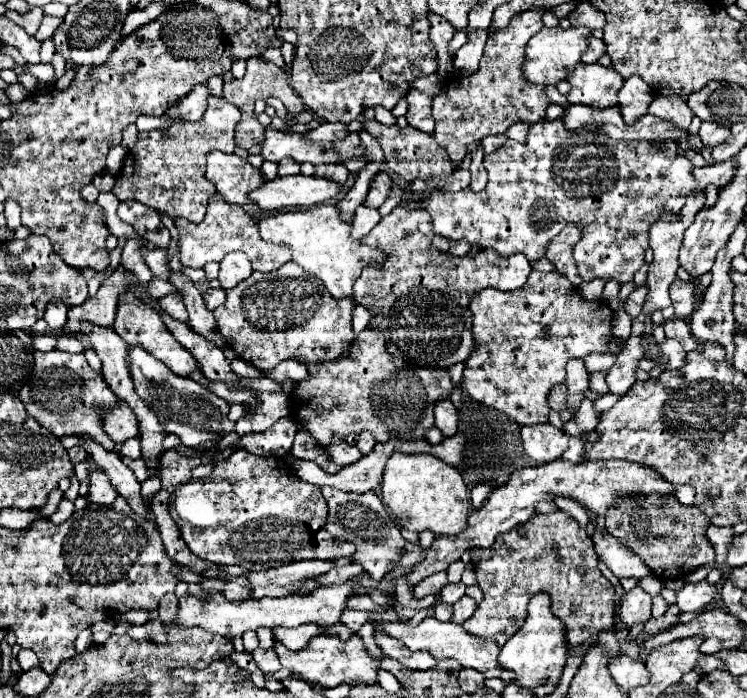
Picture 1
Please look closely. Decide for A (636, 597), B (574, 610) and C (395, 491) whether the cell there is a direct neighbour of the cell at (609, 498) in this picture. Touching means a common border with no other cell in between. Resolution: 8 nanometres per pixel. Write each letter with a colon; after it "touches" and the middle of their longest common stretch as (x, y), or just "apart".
A: apart
B: touches (502, 533)
C: touches (466, 522)

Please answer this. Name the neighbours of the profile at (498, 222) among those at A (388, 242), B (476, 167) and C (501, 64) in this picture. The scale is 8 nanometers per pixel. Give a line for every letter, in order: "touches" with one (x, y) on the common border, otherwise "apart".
A: touches (506, 256)
B: touches (486, 176)
C: touches (537, 122)

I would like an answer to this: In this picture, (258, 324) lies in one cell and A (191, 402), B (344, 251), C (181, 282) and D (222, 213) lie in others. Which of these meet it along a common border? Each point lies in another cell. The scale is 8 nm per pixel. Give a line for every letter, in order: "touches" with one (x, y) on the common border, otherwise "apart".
A: apart
B: touches (321, 281)
C: touches (218, 330)
D: touches (272, 269)

